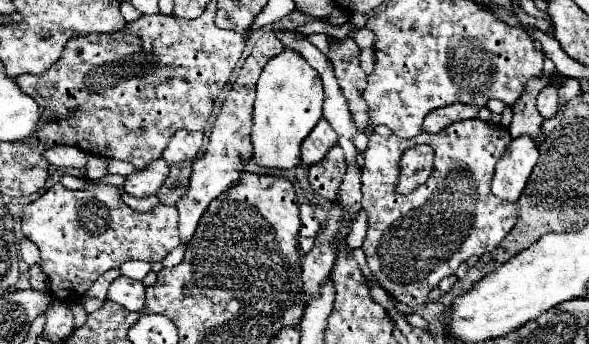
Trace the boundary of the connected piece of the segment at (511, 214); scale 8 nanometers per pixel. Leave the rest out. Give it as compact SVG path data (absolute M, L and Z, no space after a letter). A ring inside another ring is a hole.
M477 118L447 126L439 134L421 132L411 140L393 134L389 138L371 136L361 170L363 210L369 222L361 248L371 274L395 300L413 308L423 306L429 292L445 276L455 274L469 256L483 256L495 250L511 232L519 218L519 204L491 194L495 164L509 140L507 130ZM417 144L429 144L435 150L433 174L425 186L411 194L397 194L399 160L405 150Z

